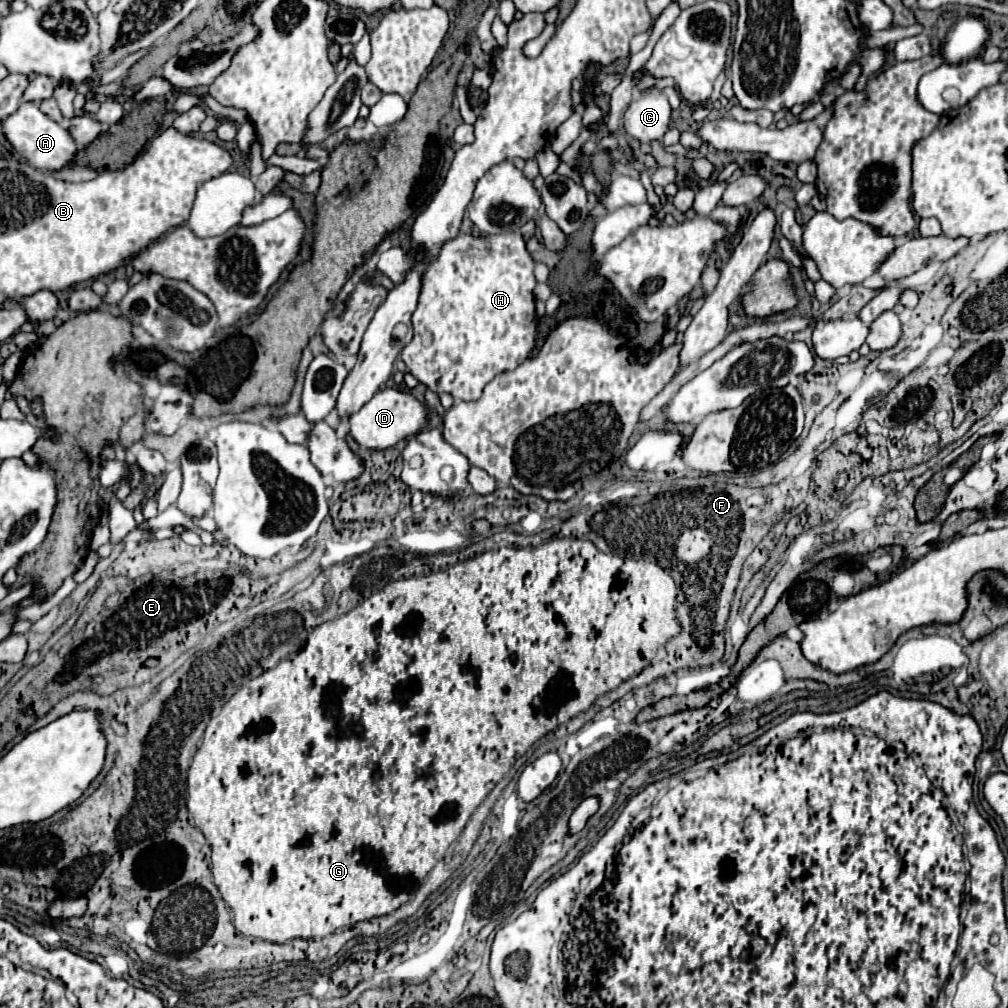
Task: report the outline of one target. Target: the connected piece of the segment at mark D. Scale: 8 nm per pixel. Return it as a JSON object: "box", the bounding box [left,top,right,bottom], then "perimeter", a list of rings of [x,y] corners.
{"box":[350,389,426,451],"perimeter":[[[382,389],[358,413],[350,417],[350,435],[356,439],[360,447],[382,451],[406,437],[412,437],[424,425],[426,425],[426,407],[418,399],[400,389]]]}

